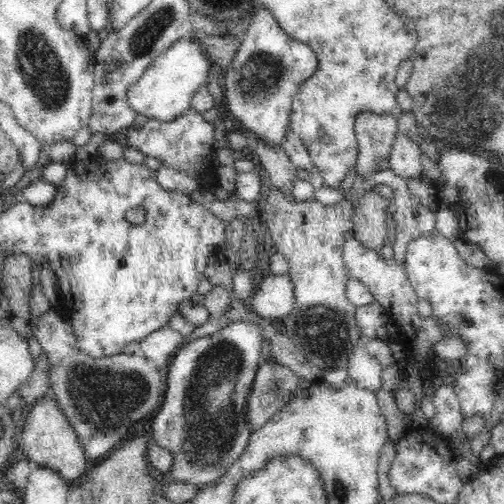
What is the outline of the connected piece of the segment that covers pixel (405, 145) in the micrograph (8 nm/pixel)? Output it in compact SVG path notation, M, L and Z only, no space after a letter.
M396 132L388 158L389 168L394 171L394 174L407 181L422 176L424 164L422 164L420 156L418 143L414 143L406 135Z

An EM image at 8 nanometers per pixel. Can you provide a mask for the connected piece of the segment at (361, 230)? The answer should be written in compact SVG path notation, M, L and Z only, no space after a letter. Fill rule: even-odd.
M371 188L352 203L354 216L351 219L355 238L368 249L381 249L388 243L384 197Z

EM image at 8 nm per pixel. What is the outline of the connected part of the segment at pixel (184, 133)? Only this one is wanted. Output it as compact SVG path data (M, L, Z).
M190 107L176 120L160 122L148 119L141 128L128 128L124 132L124 138L126 138L126 147L135 148L146 157L157 158L161 166L171 166L176 170L183 170L186 174L193 174L197 180L197 190L214 194L214 187L218 184L216 169L206 167L206 163L202 161L204 156L215 151L212 147L215 142L214 131L214 124L205 121L202 113Z

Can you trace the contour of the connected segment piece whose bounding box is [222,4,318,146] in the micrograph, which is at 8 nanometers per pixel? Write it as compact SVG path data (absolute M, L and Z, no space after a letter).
M258 4L255 9L248 32L222 77L223 102L230 114L257 138L271 146L283 146L293 99L305 80L314 74L318 59L307 44L286 35L267 8Z

